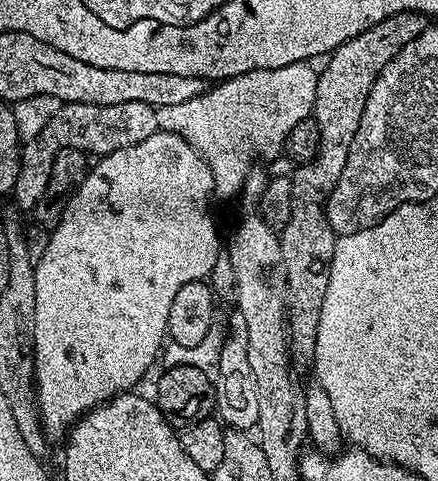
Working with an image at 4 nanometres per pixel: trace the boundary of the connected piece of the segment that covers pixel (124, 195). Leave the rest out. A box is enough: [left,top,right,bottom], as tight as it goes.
[35,130,220,437]

